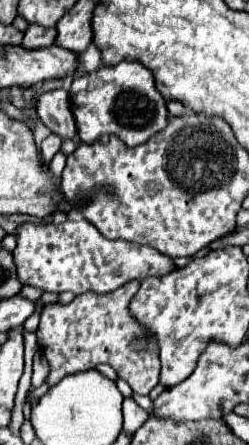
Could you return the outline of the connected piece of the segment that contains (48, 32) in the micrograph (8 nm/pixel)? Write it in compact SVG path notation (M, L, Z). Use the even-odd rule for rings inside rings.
M30 24L20 46L26 50L38 50L52 46L54 40L56 40L56 28L40 28L36 24Z

